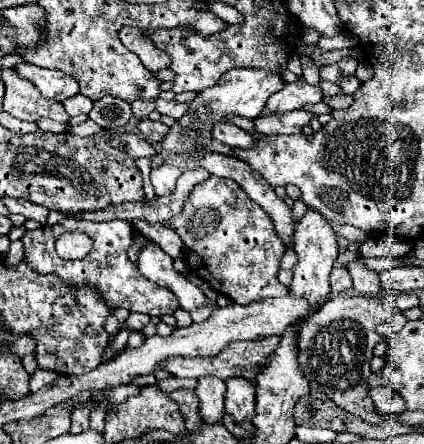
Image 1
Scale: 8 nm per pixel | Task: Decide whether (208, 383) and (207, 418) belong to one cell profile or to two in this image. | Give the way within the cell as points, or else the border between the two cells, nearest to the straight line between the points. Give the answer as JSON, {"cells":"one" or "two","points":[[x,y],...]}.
{"cells":"one","points":[[210,400]]}

